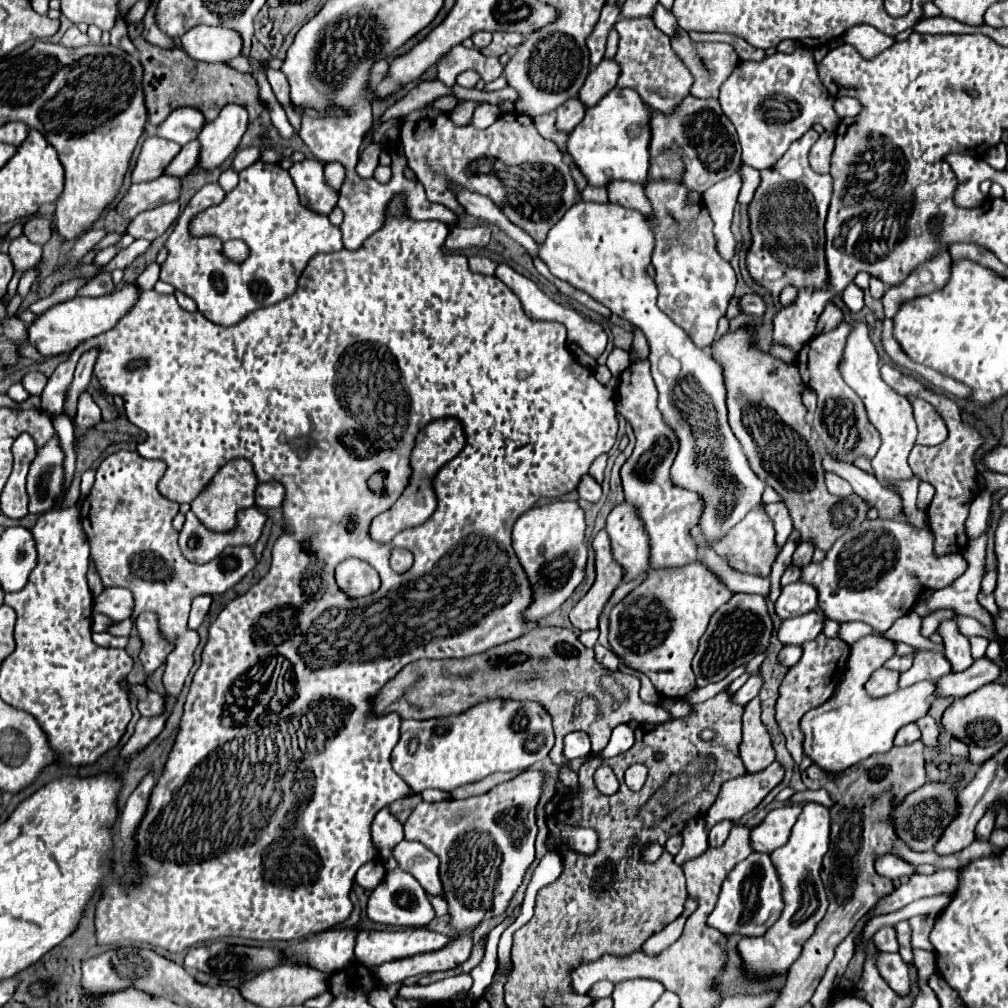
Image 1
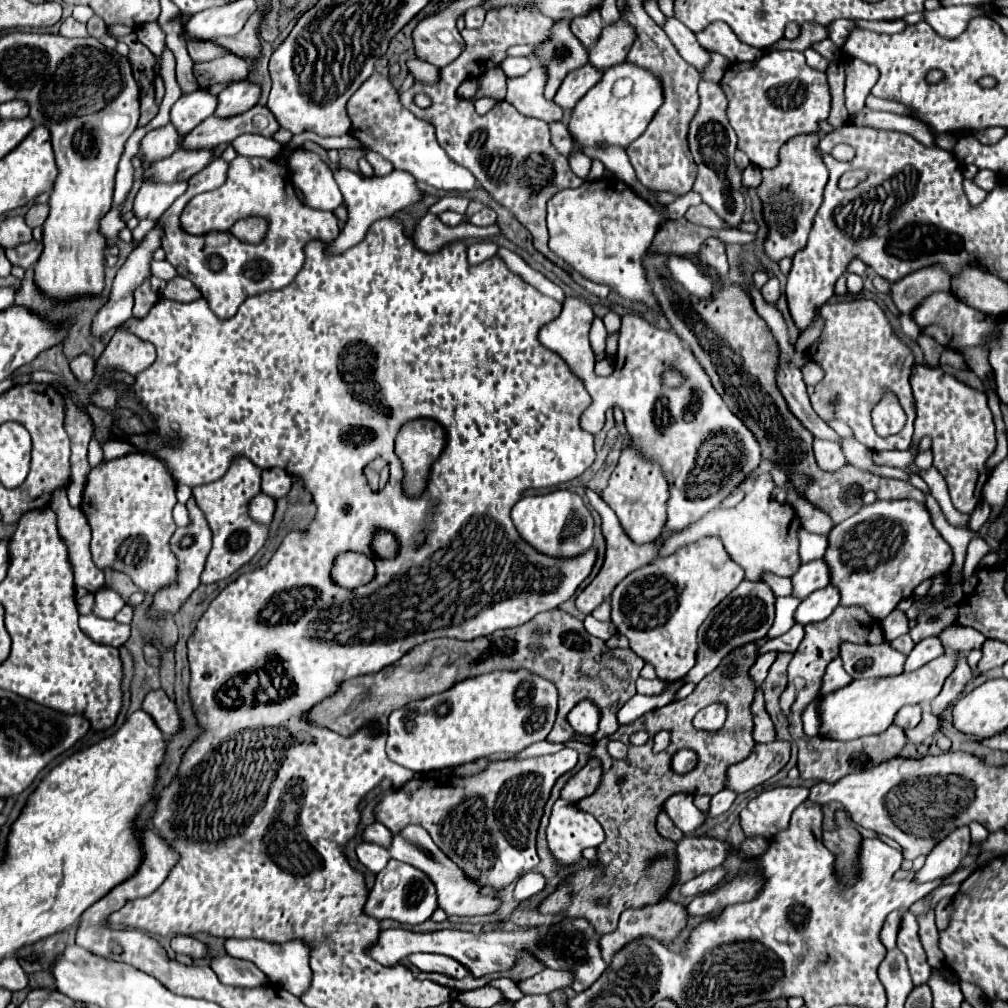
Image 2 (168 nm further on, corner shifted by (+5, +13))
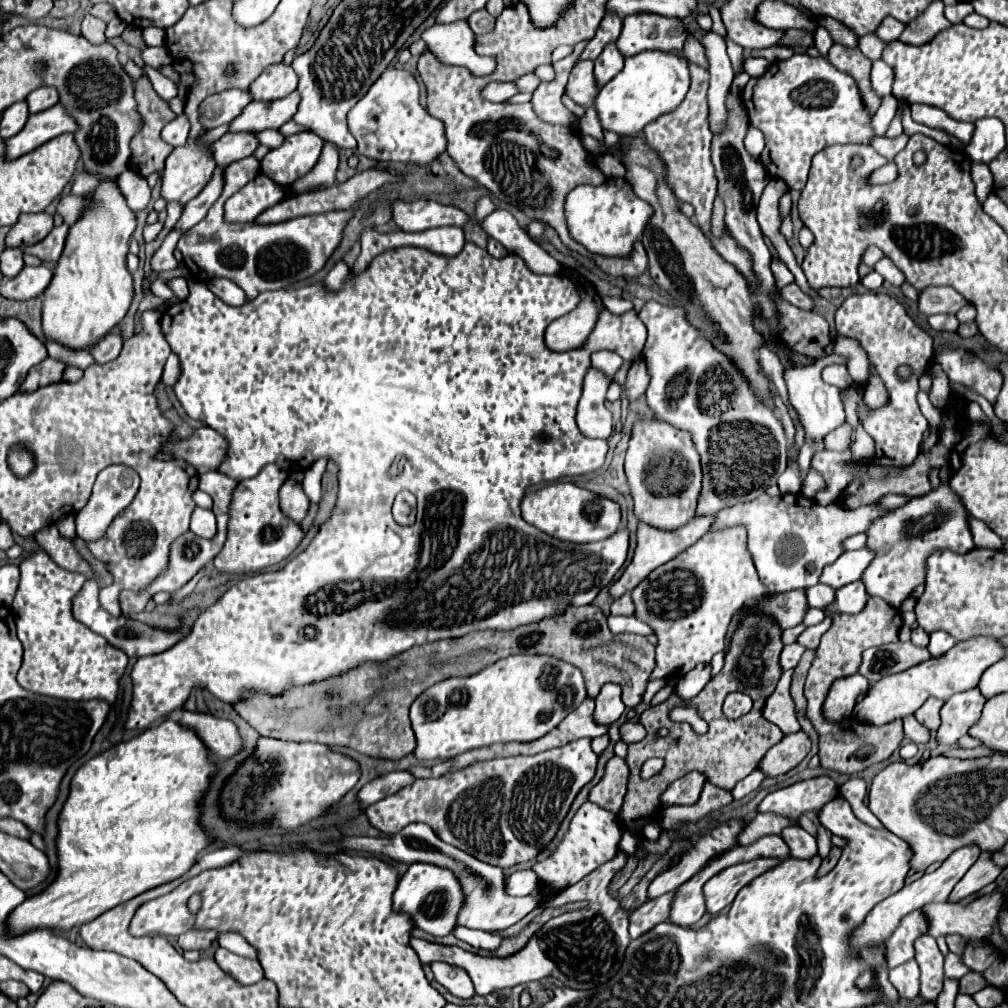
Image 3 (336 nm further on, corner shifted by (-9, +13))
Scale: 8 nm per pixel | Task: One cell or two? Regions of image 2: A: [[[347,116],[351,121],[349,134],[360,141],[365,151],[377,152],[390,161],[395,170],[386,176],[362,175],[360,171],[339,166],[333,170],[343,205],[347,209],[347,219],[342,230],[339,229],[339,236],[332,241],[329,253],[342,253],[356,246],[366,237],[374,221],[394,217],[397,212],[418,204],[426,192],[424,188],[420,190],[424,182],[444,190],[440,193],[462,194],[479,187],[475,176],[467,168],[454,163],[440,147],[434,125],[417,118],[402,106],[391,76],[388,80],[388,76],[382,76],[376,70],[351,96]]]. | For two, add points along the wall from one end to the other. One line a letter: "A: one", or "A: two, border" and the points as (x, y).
A: two, border (395, 169), (399, 168), (407, 171), (420, 185)

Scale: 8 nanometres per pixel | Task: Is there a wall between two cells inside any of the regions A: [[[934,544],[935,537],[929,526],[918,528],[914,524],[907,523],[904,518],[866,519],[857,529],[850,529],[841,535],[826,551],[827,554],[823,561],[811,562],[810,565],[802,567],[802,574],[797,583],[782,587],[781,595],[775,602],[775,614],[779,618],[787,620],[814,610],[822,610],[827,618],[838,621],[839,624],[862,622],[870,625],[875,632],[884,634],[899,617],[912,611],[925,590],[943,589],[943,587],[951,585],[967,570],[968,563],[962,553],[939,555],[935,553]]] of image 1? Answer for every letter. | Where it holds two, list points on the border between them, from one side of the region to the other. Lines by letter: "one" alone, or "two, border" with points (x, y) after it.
A: two, border (799, 580), (808, 581), (817, 590), (818, 609)

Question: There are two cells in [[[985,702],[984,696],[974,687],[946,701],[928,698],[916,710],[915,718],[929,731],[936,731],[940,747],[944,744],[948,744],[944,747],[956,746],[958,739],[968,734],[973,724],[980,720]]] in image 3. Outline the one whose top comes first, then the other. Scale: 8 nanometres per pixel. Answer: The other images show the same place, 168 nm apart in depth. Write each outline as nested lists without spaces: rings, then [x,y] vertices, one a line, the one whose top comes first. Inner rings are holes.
[[[976,687],[948,698],[940,712],[941,725],[936,731],[938,745],[956,746],[958,739],[968,734],[973,724],[980,720],[985,702]]]
[[[934,697],[928,698],[921,708],[918,708],[915,713],[915,718],[918,719],[920,725],[924,725],[929,731],[938,731],[941,725],[941,708],[944,707],[945,701]]]

